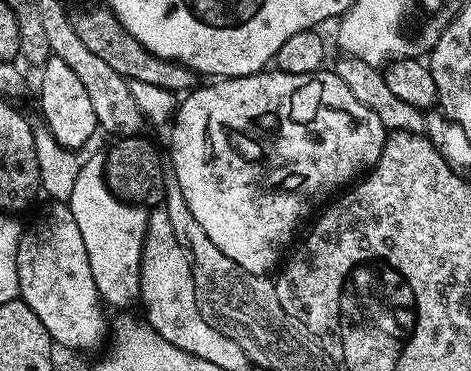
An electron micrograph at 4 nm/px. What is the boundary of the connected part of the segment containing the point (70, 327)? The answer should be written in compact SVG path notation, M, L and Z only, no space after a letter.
M51 201L47 205L39 220L19 236L19 298L41 317L41 325L58 346L60 343L71 351L95 351L108 338L109 319L107 323L105 304L99 297L97 281L93 281L89 239L66 202Z

